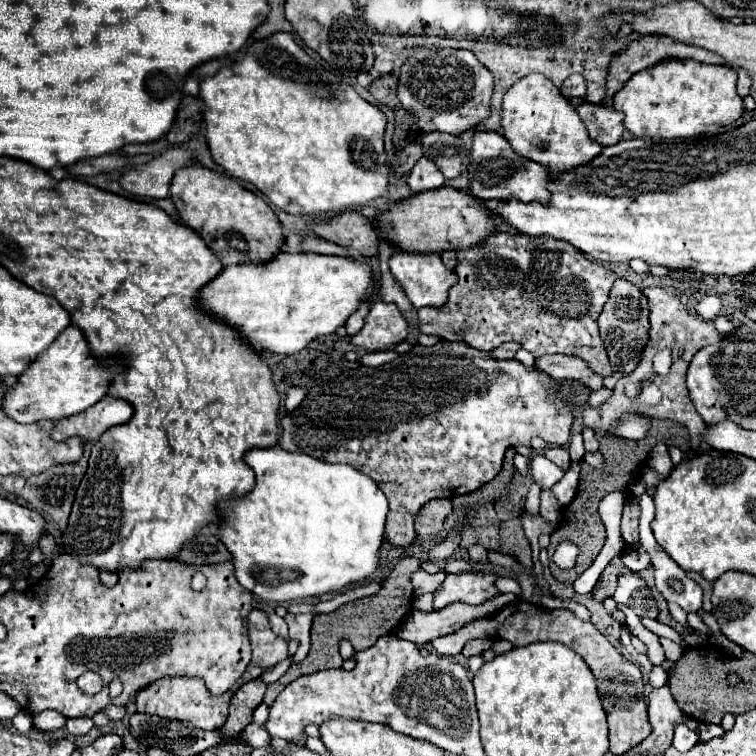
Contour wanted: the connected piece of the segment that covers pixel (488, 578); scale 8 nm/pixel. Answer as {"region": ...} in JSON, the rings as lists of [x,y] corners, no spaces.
{"region":[[[487,570],[447,574],[443,584],[433,594],[433,608],[441,610],[453,602],[465,602],[471,606],[485,604],[485,600],[491,600],[495,594],[499,594],[495,588],[497,578],[499,574]]]}

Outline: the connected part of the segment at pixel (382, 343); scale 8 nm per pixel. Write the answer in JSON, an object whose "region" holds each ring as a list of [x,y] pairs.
{"region":[[[377,300],[371,304],[363,330],[351,342],[367,352],[389,350],[407,338],[407,320],[395,304]]]}

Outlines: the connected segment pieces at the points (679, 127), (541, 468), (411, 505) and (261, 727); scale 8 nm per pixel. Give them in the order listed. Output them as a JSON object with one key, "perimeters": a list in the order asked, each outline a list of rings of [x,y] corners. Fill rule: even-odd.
{"perimeters":[[[[669,58],[633,74],[623,90],[615,94],[613,110],[625,114],[625,128],[639,138],[691,138],[729,126],[743,116],[743,98],[735,86],[737,74],[731,68]]],[[[543,455],[532,458],[530,467],[533,480],[539,482],[541,488],[551,488],[555,482],[559,482],[563,478],[563,470],[559,470],[559,466],[555,466]]],[[[439,340],[429,348],[417,344],[377,368],[363,366],[357,360],[343,362],[339,374],[311,386],[301,406],[281,420],[283,434],[279,446],[289,452],[299,450],[323,462],[349,464],[373,478],[389,502],[385,542],[409,546],[417,536],[413,518],[419,508],[433,498],[469,494],[493,480],[501,472],[509,446],[529,444],[533,436],[541,436],[549,446],[567,444],[573,424],[571,406],[561,402],[561,396],[549,396],[545,382],[555,380],[537,368],[527,370],[517,360],[497,360],[491,352],[475,350],[463,342]]],[[[255,722],[243,730],[243,736],[251,748],[261,748],[261,746],[269,744],[269,740],[271,740],[271,734],[265,730],[265,724],[255,724]]]]}

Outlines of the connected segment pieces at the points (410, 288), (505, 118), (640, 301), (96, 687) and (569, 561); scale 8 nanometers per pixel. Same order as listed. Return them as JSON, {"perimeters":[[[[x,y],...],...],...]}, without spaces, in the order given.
{"perimeters":[[[[395,252],[389,258],[389,266],[391,272],[395,276],[395,280],[401,284],[401,288],[405,290],[407,298],[411,300],[411,304],[415,308],[423,308],[423,306],[443,306],[447,302],[447,292],[449,288],[457,282],[457,274],[449,268],[445,268],[445,264],[441,262],[439,254],[423,254],[423,252]]],[[[529,74],[505,92],[501,100],[501,130],[513,152],[547,168],[571,170],[591,162],[593,156],[601,152],[601,146],[585,132],[585,124],[575,108],[567,102],[559,88],[541,74]]],[[[615,280],[611,292],[609,292],[609,300],[603,308],[603,312],[597,318],[599,324],[599,332],[611,362],[611,368],[615,372],[621,374],[631,374],[637,364],[639,364],[639,356],[647,344],[649,338],[649,304],[647,298],[641,294],[641,290],[637,286],[633,286],[627,280]]],[[[85,672],[85,674],[81,674],[79,680],[77,680],[77,684],[79,684],[79,688],[81,688],[83,692],[91,692],[91,694],[95,694],[95,692],[99,692],[99,690],[103,688],[101,676],[95,674],[95,672]]],[[[563,540],[563,542],[555,548],[553,560],[555,560],[555,564],[557,564],[559,568],[565,570],[565,568],[573,568],[573,566],[575,566],[577,554],[579,554],[577,546],[575,546],[573,542],[569,542],[569,540]]]]}

